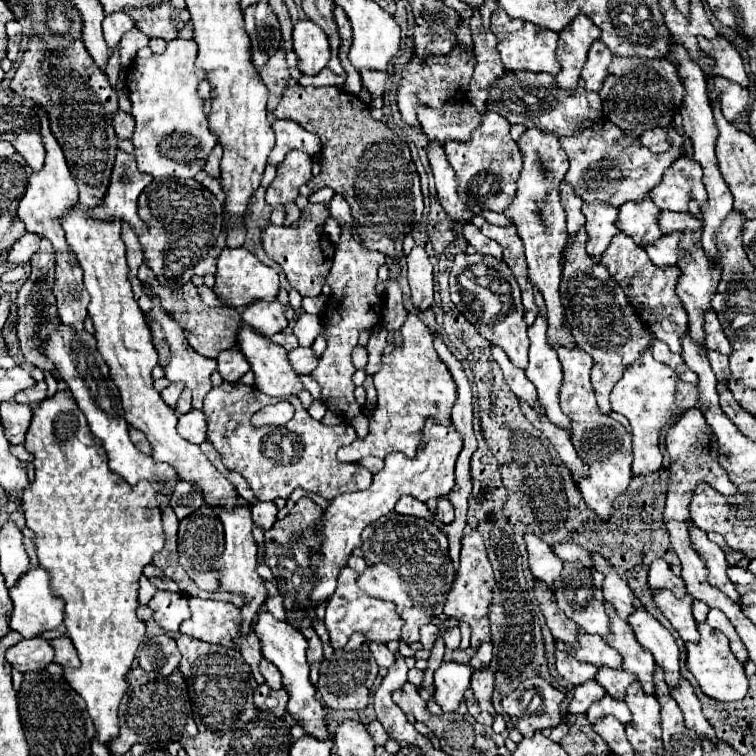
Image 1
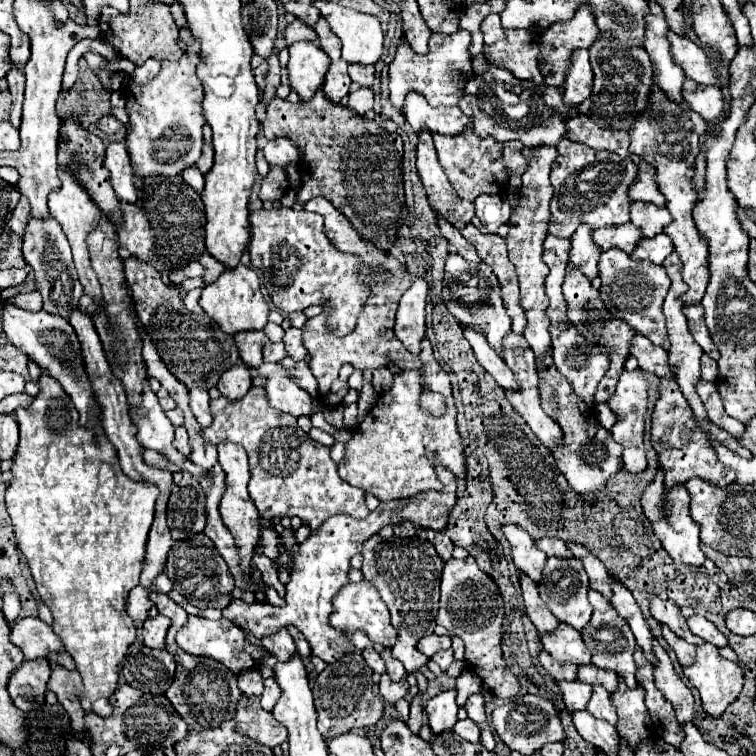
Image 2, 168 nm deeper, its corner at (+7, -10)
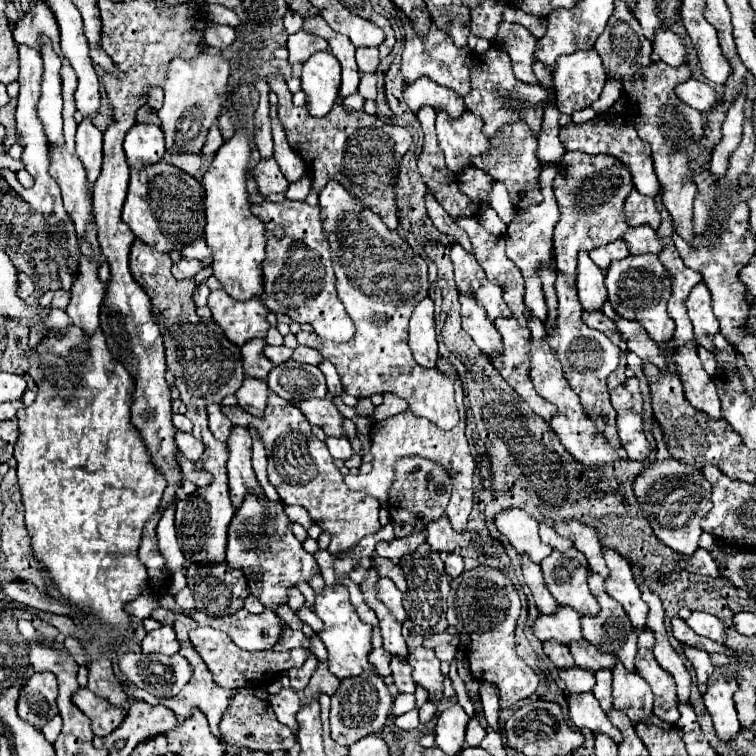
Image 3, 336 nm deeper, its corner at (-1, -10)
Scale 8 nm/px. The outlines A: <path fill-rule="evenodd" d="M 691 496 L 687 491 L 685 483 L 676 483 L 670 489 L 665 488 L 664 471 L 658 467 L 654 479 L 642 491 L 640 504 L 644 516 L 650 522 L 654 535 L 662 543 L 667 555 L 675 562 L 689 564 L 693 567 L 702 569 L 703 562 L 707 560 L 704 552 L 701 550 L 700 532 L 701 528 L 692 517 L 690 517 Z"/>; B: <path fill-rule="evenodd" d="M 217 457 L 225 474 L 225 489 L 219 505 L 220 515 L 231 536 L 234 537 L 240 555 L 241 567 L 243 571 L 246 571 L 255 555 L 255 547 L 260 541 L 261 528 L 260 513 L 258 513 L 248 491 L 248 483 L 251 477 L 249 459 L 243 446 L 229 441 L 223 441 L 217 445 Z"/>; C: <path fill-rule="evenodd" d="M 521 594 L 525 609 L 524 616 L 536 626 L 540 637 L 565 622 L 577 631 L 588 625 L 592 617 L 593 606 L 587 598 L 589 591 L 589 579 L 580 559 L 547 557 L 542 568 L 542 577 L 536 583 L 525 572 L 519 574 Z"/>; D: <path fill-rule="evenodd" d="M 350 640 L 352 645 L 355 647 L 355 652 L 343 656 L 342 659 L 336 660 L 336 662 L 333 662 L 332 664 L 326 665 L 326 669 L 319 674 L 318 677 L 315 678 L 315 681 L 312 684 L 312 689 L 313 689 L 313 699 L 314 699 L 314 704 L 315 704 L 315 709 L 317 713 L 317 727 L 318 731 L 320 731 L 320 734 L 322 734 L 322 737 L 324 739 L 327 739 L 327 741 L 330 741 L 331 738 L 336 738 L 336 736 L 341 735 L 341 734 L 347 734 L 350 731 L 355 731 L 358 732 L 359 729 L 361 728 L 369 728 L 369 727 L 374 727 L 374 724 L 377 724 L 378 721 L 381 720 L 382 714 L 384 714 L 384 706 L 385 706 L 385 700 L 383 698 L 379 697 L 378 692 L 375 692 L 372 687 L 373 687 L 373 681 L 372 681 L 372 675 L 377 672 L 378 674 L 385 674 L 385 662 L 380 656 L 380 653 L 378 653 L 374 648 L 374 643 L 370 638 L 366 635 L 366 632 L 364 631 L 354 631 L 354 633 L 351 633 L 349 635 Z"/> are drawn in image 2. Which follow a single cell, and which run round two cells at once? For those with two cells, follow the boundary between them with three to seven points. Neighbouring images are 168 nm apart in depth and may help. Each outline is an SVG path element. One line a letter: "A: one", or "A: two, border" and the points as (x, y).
A: one
B: one
C: two, border (537, 583), (539, 597), (560, 623)
D: two, border (372, 647), (367, 646), (360, 653), (364, 661), (374, 672)

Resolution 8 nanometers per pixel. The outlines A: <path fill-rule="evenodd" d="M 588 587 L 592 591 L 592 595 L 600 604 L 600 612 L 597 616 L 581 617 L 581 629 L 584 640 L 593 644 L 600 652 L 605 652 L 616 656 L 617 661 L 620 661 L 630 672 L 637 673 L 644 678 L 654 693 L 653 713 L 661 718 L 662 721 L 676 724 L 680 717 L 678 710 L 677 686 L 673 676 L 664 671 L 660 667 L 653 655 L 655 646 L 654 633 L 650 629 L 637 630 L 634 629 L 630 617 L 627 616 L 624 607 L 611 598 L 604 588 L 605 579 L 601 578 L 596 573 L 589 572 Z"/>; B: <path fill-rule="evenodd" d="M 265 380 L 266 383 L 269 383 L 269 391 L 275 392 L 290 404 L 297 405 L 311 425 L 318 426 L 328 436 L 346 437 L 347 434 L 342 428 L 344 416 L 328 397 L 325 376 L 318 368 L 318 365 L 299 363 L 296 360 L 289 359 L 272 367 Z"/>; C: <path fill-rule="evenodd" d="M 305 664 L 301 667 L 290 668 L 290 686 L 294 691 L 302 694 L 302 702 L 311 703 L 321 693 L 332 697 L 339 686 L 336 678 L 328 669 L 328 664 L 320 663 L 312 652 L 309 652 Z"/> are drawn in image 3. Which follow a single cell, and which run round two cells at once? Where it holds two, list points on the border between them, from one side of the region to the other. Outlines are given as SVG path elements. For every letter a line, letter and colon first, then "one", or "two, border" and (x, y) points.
A: two, border (637, 630), (634, 657), (634, 666), (637, 672)
B: two, border (327, 397), (312, 396), (302, 399), (297, 404)
C: two, border (319, 665), (314, 669), (301, 692)

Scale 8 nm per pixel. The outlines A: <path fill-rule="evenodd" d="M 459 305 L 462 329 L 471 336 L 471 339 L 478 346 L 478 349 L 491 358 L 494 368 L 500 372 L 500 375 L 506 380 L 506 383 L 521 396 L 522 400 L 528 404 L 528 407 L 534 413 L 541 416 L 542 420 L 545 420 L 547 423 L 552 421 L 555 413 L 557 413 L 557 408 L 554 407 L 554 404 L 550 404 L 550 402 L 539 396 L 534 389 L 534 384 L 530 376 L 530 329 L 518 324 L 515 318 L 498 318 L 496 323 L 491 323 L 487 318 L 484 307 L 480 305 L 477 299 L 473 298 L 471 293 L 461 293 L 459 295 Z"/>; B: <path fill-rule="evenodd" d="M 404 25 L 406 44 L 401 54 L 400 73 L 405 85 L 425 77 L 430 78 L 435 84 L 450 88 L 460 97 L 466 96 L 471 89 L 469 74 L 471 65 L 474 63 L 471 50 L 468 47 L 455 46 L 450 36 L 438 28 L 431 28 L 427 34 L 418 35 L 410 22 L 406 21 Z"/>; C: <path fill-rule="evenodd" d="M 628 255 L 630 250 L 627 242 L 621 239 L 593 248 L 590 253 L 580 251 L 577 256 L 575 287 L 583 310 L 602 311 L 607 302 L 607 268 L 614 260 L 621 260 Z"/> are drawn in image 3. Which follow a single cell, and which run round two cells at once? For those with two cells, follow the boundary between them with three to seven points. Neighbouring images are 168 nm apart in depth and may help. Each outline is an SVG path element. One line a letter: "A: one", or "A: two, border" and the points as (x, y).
A: two, border (495, 323), (494, 325), (500, 336), (502, 347), (500, 354), (491, 359)
B: one
C: two, border (589, 253), (589, 257), (606, 271)

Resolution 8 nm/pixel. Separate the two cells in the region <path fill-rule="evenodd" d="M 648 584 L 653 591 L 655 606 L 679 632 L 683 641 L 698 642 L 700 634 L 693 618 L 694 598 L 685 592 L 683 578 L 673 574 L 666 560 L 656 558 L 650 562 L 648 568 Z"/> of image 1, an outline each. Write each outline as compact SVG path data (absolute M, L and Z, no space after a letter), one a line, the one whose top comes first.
M656 558L650 562L648 568L648 584L652 591L668 589L678 598L684 597L685 587L683 578L673 574L671 567L663 558Z
M668 589L653 591L655 606L661 610L671 626L679 632L679 636L685 643L696 643L700 637L697 631L697 623L693 618L693 601L694 598L686 592L684 597L678 598Z

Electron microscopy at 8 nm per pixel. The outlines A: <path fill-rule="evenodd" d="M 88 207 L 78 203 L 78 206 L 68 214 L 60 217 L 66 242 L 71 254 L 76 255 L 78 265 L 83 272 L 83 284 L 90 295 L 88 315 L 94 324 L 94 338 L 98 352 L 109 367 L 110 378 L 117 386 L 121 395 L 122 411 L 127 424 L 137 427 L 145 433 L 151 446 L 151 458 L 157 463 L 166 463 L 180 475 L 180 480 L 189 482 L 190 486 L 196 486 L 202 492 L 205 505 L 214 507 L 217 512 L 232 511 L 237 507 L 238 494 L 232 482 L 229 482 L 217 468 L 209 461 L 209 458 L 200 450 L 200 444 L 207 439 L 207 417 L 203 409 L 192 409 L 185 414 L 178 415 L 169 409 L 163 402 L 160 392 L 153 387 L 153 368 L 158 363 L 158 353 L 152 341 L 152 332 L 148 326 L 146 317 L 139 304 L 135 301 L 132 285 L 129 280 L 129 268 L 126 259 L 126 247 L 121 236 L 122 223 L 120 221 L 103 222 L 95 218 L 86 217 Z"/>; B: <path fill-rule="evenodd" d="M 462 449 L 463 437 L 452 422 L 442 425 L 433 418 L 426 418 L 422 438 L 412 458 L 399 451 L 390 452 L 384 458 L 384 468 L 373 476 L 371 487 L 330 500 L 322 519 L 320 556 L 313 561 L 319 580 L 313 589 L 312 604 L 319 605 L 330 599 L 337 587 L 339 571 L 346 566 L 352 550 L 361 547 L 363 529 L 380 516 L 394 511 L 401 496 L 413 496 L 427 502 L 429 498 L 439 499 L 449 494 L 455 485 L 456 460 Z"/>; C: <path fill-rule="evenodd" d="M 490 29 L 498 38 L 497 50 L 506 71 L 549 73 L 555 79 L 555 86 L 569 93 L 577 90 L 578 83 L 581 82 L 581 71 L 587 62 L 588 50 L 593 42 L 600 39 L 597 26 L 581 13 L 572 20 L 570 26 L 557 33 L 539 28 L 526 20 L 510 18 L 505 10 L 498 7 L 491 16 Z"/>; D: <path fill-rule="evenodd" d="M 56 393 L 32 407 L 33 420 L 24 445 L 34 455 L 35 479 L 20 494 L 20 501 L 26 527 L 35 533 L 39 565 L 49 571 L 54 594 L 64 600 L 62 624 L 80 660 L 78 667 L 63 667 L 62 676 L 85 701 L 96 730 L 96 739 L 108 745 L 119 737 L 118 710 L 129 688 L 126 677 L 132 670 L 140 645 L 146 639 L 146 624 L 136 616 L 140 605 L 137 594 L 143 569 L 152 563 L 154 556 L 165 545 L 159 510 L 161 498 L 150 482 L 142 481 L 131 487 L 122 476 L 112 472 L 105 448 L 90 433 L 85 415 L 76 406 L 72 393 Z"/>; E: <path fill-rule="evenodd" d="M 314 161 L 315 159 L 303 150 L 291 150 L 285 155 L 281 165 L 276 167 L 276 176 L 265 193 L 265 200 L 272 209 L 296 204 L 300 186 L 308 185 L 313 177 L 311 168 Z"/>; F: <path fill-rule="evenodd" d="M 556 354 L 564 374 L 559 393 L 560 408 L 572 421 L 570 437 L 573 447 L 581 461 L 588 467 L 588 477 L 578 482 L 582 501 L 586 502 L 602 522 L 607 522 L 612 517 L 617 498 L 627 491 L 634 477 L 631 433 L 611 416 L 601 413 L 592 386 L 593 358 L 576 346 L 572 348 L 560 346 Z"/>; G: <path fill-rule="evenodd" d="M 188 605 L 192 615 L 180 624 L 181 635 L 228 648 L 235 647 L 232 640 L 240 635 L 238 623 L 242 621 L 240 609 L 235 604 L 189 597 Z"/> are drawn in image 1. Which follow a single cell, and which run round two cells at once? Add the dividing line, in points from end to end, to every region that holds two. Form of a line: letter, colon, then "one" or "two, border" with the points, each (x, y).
A: two, border (178, 415), (176, 423), (177, 432), (198, 445)
B: one
C: two, border (558, 33), (556, 57), (560, 64), (560, 69), (554, 77)
D: one
E: one
F: one
G: one

